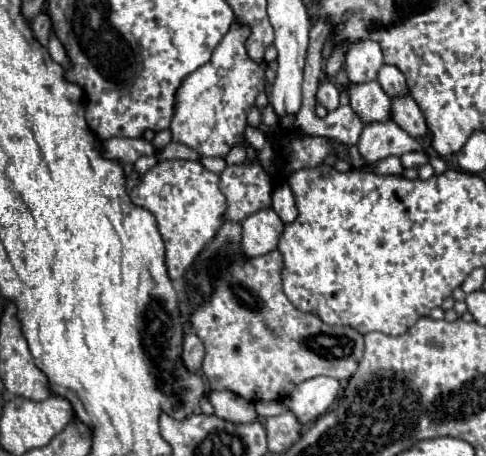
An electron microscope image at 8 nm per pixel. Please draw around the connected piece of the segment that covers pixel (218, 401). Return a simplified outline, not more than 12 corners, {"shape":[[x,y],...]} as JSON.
{"shape":[[209,390],[215,414],[235,424],[257,420],[255,404],[235,392]]}

